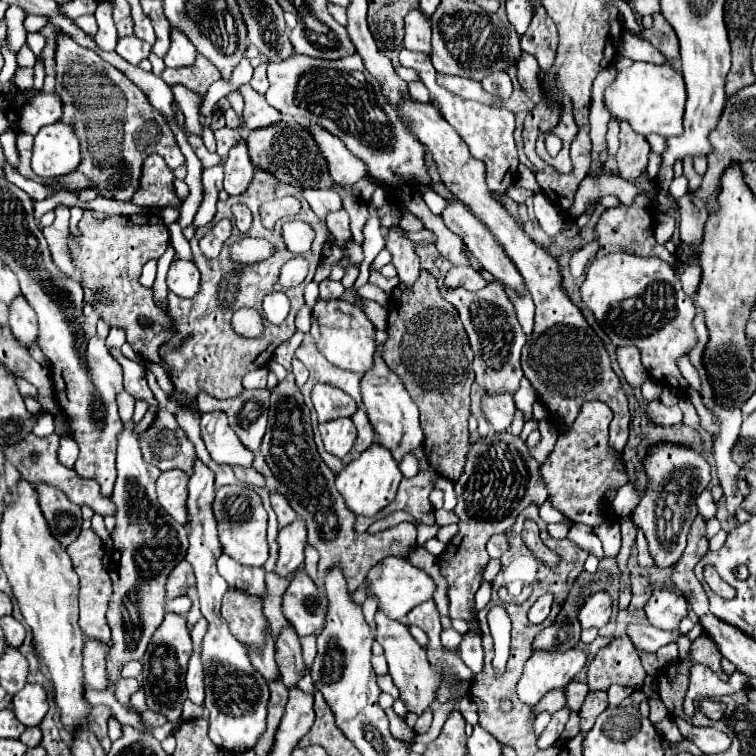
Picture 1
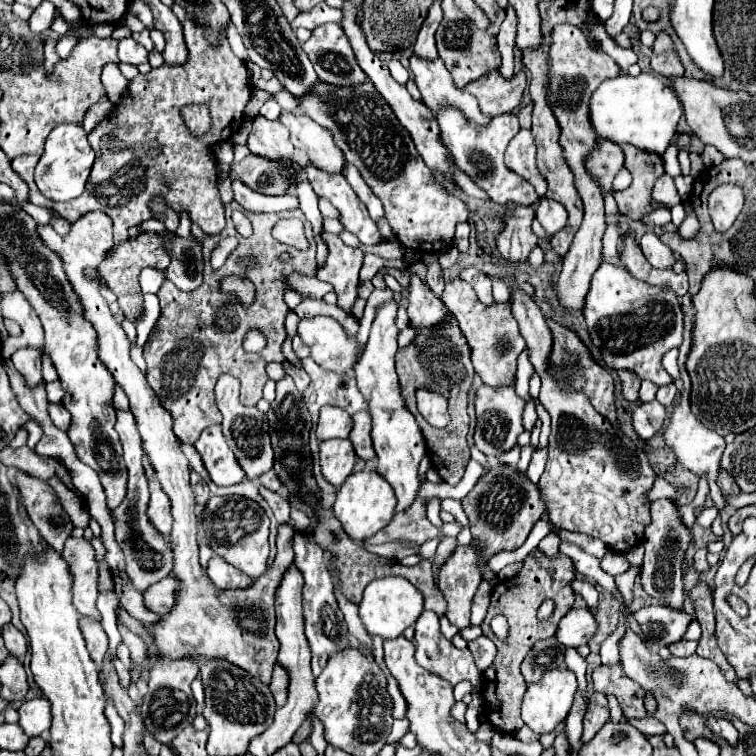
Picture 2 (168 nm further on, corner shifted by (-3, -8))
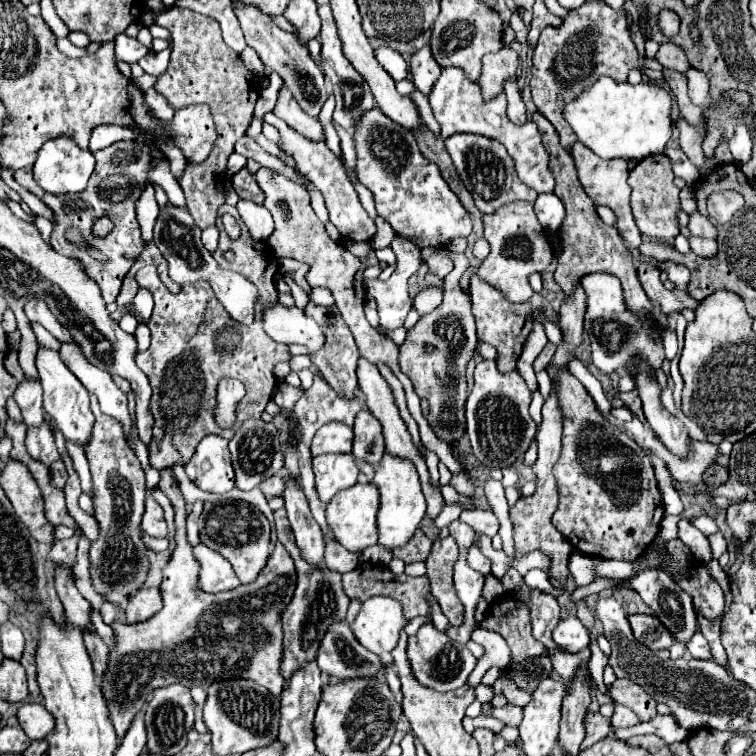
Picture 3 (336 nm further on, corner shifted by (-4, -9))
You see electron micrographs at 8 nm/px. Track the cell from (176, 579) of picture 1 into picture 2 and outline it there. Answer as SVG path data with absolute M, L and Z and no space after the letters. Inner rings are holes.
M169 575L167 579L161 579L159 583L143 591L143 605L157 615L167 615L167 609L171 609L171 605L175 603L173 593L175 593L175 579L171 579Z

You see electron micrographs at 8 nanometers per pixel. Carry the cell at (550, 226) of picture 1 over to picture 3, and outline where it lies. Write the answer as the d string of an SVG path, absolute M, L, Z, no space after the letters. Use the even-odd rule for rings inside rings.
M540 194L536 204L534 204L534 212L540 220L540 224L548 230L548 232L556 232L566 216L566 210L564 210L564 204L560 202L558 196L554 194Z

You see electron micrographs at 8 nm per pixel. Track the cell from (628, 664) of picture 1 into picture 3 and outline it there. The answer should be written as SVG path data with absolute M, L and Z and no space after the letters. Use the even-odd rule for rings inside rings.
M618 678L612 686L608 686L608 696L616 704L634 710L642 722L648 722L656 716L656 702L636 682L628 678Z

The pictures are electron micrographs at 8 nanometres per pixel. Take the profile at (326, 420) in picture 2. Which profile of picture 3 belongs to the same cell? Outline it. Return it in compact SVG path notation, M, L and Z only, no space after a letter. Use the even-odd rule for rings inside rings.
M324 424L324 428L320 428L312 440L312 456L328 452L350 452L352 436L352 428L346 424Z

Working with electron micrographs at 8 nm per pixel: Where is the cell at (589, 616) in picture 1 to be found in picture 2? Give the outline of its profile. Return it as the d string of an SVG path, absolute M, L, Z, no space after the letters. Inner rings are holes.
M587 607L583 609L571 609L557 627L557 641L567 645L567 647L579 647L579 645L587 645L589 639L595 635L597 631L597 621L591 615L591 611Z

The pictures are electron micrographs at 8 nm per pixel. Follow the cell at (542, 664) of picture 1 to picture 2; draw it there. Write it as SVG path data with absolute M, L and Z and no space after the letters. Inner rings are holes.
M569 669L547 671L539 683L527 687L521 707L521 717L525 725L537 735L551 733L565 721L573 695L577 691L575 673Z

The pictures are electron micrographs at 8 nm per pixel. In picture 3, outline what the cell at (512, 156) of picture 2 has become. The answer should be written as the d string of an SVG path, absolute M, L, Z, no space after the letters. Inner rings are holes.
M442 68L442 74L436 80L436 84L432 86L428 100L430 100L432 112L442 128L442 138L448 138L458 132L472 132L472 134L482 134L482 136L494 138L506 146L508 154L512 156L512 160L516 164L516 174L526 186L534 188L540 194L554 190L554 178L552 178L552 172L548 170L548 154L540 142L536 124L534 122L526 122L524 126L512 124L506 116L506 96L504 94L492 98L490 102L484 102L480 86L476 82L470 82L462 70Z

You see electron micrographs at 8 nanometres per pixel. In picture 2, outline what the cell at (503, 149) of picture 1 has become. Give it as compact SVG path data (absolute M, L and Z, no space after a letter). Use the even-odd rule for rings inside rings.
M439 111L437 121L439 121L439 129L441 129L441 139L443 139L445 147L449 149L449 153L453 155L455 165L473 183L477 183L489 195L489 199L493 203L505 205L507 201L517 201L523 205L533 205L539 199L535 189L523 177L509 171L503 163L505 147L519 131L519 121L517 121L515 113L505 113L499 117L493 117L487 127L479 127L479 125L463 119L463 115L459 115L459 111Z

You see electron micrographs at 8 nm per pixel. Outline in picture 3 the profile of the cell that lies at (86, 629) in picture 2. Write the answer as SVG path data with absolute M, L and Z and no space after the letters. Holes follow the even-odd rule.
M56 568L56 592L64 604L68 622L72 622L80 630L90 632L92 630L90 602L76 590L76 586L72 584L72 578L64 568Z

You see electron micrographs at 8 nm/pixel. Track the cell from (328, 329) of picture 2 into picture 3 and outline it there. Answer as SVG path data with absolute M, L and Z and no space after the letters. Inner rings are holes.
M268 306L264 310L264 330L276 342L302 344L310 352L318 352L324 346L324 332L320 332L320 326L296 306Z

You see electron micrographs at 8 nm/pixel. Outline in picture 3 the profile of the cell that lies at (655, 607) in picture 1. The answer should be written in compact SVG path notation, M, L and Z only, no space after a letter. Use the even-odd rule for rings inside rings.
M632 614L628 616L628 622L632 626L636 640L654 652L670 648L674 644L672 636L668 636L668 630L664 628L664 624L660 624L660 620L656 620L656 616Z

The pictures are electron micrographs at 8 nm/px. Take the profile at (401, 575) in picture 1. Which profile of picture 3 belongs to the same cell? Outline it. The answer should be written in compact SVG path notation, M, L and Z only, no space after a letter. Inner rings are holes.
M370 596L362 602L356 622L350 628L370 652L388 656L396 648L400 630L406 622L400 600L392 600L390 596Z

